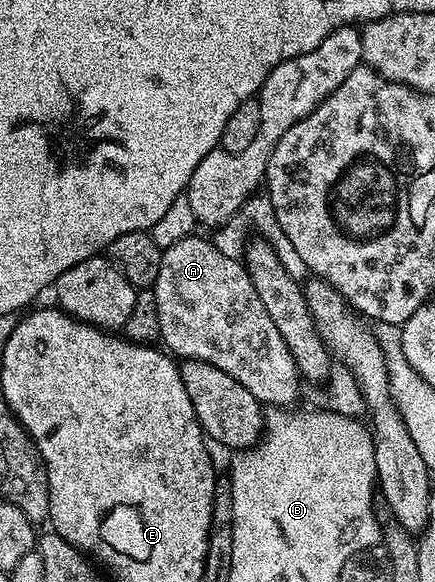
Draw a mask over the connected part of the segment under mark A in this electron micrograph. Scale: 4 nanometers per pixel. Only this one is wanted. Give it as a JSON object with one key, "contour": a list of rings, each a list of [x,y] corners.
{"contour":[[[189,235],[186,239],[177,239],[162,250],[159,277],[155,277],[151,290],[155,297],[155,309],[158,310],[160,342],[165,342],[164,346],[174,356],[181,355],[182,360],[207,361],[215,365],[215,369],[231,373],[231,377],[235,377],[235,381],[239,381],[239,385],[243,385],[243,389],[247,389],[263,405],[285,409],[296,404],[293,402],[297,399],[299,382],[297,366],[283,337],[279,337],[279,329],[275,329],[275,321],[271,321],[267,309],[263,309],[263,301],[259,301],[259,293],[255,293],[255,285],[251,285],[251,277],[245,272],[241,259],[219,253],[208,238]]]}

